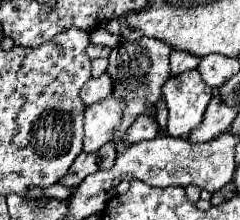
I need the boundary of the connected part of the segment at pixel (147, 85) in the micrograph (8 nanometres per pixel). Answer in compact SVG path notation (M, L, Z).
M140 37L134 41L124 39L112 49L108 61L110 63L108 63L106 73L114 79L114 95L126 99L126 103L128 103L128 107L124 111L124 121L116 129L118 133L114 133L114 139L112 139L112 143L118 147L118 153L120 153L128 147L128 145L120 143L126 129L132 125L132 121L140 113L144 113L148 103L156 103L162 97L162 85L170 77L170 47L166 47L164 41L158 41L152 37Z

